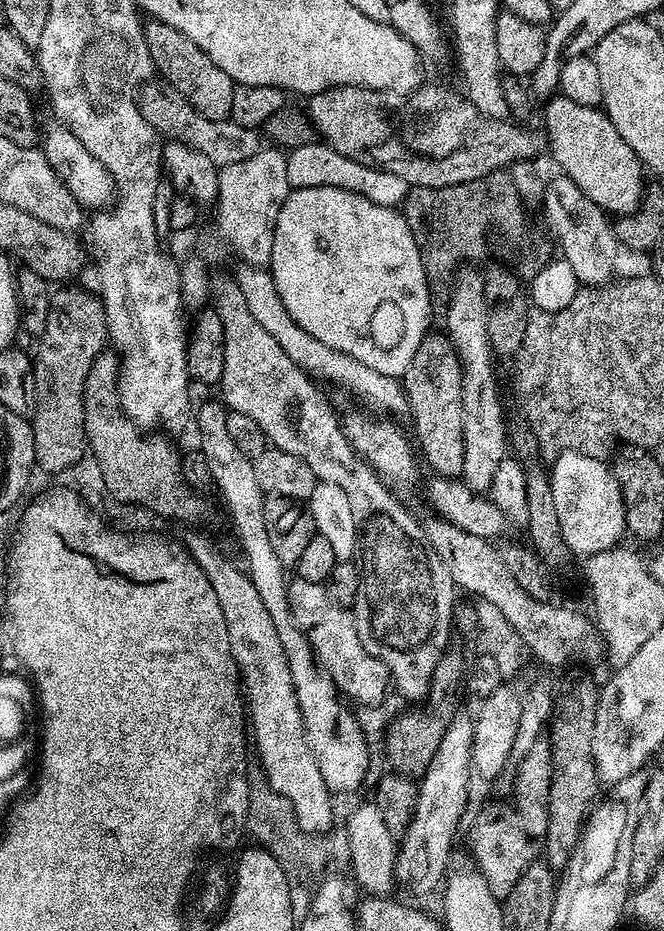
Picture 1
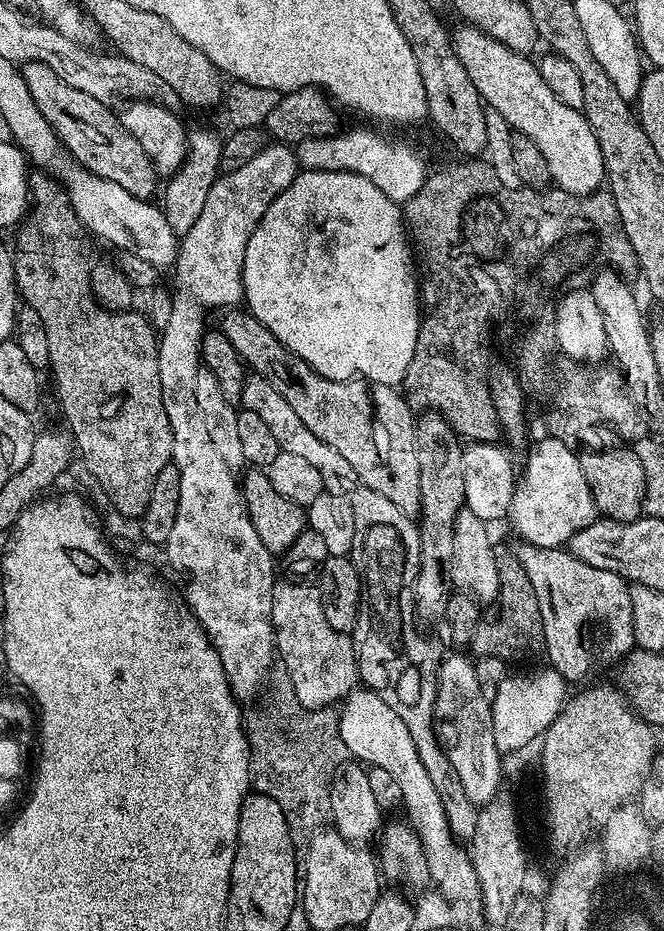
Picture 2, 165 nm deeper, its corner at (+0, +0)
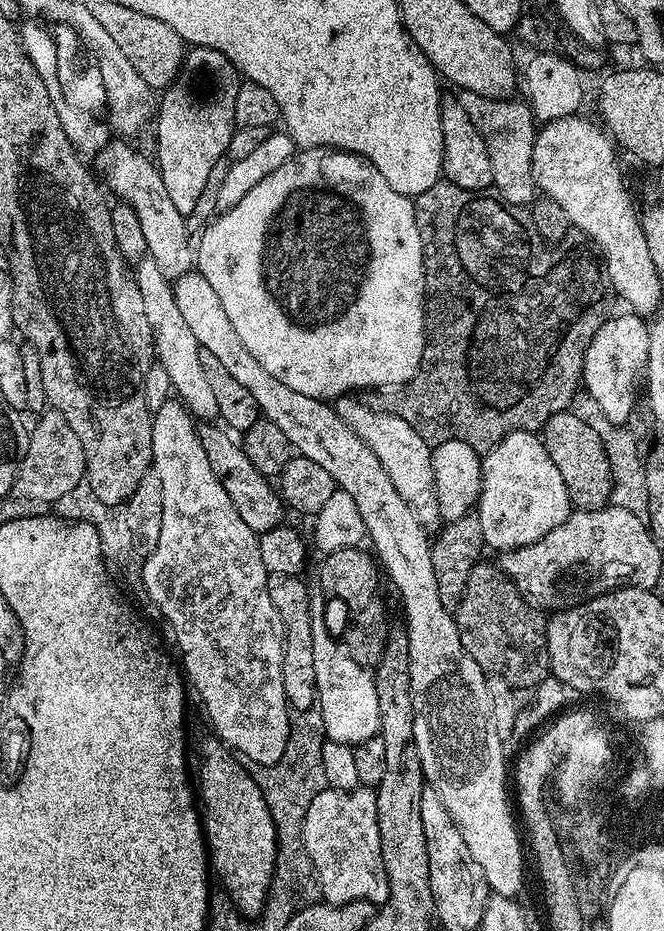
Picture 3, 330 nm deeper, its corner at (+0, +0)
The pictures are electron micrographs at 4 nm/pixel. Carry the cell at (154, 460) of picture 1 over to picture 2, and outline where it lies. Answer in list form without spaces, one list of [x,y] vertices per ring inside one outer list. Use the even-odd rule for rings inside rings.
[[[36,170],[29,175],[28,191],[30,193],[30,211],[25,215],[22,223],[15,229],[16,252],[11,253],[12,269],[16,279],[16,290],[19,299],[29,304],[34,310],[38,310],[38,318],[42,318],[42,326],[46,330],[46,342],[50,342],[50,362],[48,368],[56,379],[56,400],[60,403],[59,415],[65,416],[72,421],[76,436],[80,439],[80,445],[87,457],[88,464],[94,469],[96,476],[102,481],[102,490],[110,494],[110,502],[117,513],[120,512],[124,518],[139,518],[146,510],[146,502],[150,502],[150,489],[154,487],[154,478],[158,478],[158,470],[162,470],[164,464],[172,463],[172,435],[170,434],[170,420],[166,418],[166,406],[162,406],[162,378],[158,378],[158,332],[149,323],[149,318],[143,311],[125,310],[123,312],[112,312],[109,308],[103,308],[92,293],[92,266],[94,255],[92,248],[88,245],[89,237],[86,229],[80,223],[80,219],[74,214],[72,203],[68,195],[64,193],[64,187],[59,180],[43,171]]]

